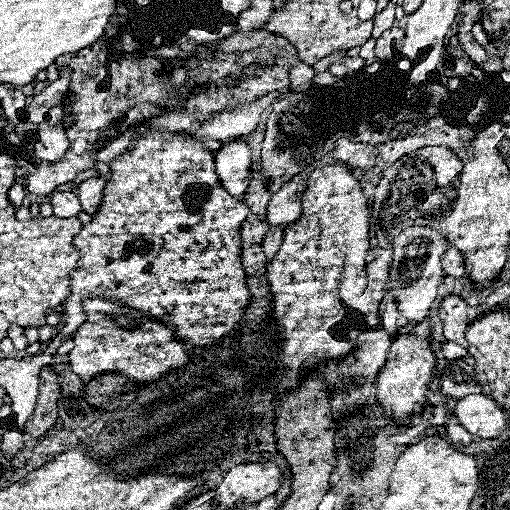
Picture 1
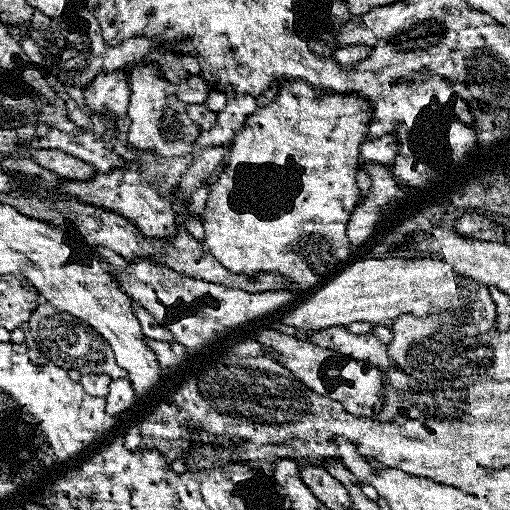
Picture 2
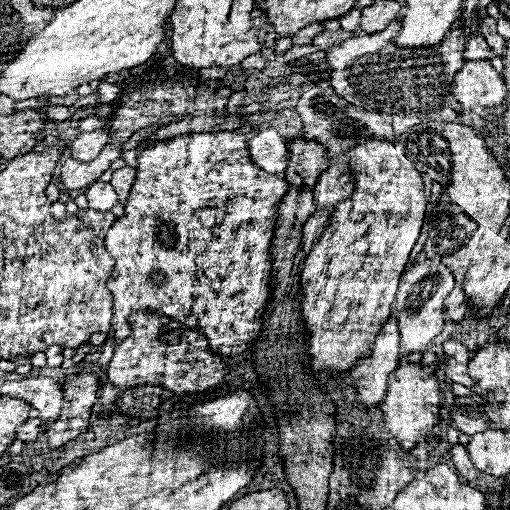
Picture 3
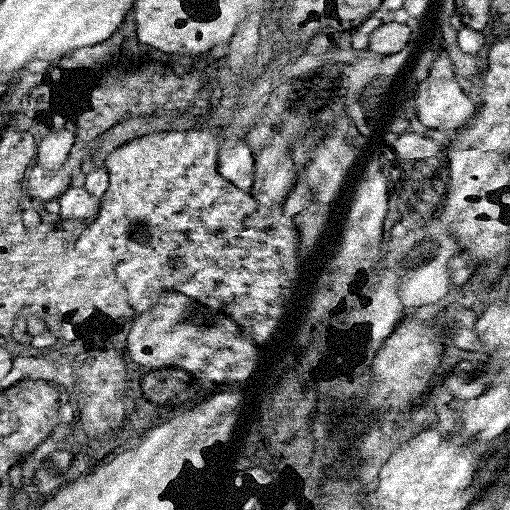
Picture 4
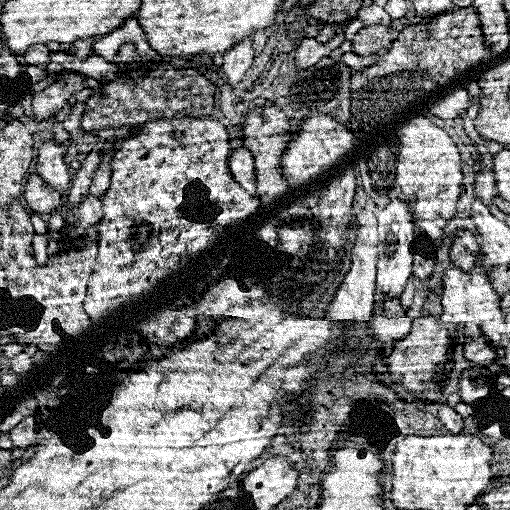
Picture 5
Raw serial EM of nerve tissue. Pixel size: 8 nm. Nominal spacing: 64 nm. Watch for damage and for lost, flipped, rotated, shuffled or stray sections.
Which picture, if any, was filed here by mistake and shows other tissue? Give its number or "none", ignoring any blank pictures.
2

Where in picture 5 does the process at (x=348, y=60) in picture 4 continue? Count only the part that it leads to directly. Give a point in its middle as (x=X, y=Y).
(x=357, y=63)

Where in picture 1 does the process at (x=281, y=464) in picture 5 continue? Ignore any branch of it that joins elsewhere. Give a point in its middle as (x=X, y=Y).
(x=242, y=484)

